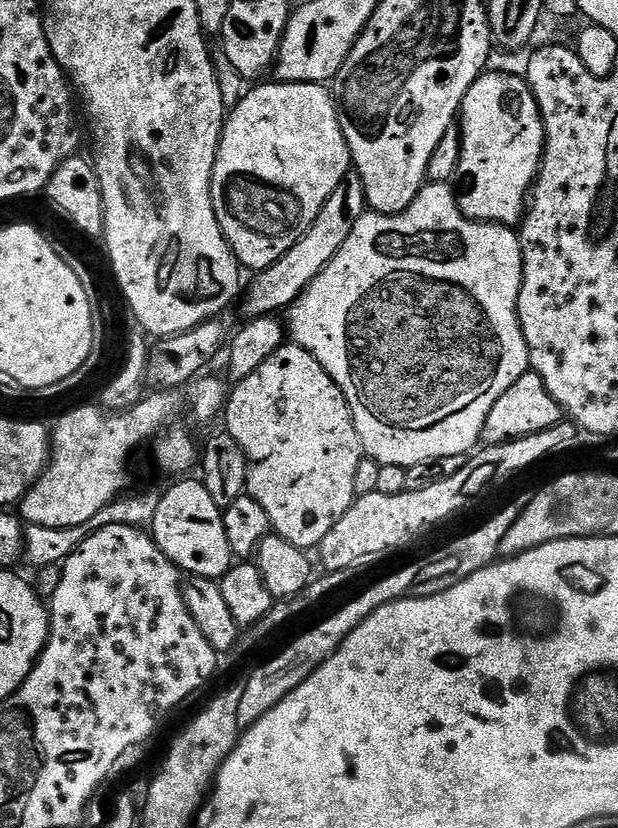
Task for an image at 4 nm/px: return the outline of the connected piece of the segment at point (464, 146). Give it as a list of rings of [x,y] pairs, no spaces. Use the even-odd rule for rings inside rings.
[[[485,71],[483,76],[478,77],[474,82],[474,86],[470,86],[470,90],[466,94],[463,104],[460,105],[458,113],[458,131],[460,133],[460,161],[458,162],[458,170],[456,176],[460,180],[460,188],[458,184],[458,203],[460,205],[460,213],[467,220],[479,220],[485,224],[507,224],[516,226],[523,221],[526,205],[530,200],[532,185],[536,183],[536,175],[540,173],[540,160],[544,157],[544,123],[540,121],[540,107],[536,105],[536,99],[531,88],[528,87],[528,81],[523,75],[511,76],[508,72],[492,72]]]

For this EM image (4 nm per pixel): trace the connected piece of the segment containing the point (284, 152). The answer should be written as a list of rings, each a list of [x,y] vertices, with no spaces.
[[[260,82],[249,87],[252,89],[237,102],[236,109],[233,112],[231,109],[227,113],[224,129],[220,135],[220,145],[216,151],[216,161],[212,167],[212,205],[216,211],[220,228],[224,231],[224,236],[237,260],[245,269],[252,268],[251,270],[263,270],[274,262],[278,262],[278,258],[282,258],[282,254],[286,254],[286,250],[290,250],[294,246],[294,242],[298,242],[298,238],[302,238],[302,234],[306,234],[308,227],[318,218],[326,198],[330,198],[330,194],[334,194],[334,190],[338,190],[340,183],[349,176],[354,168],[348,143],[342,134],[340,109],[337,108],[331,91],[324,84],[264,83]]]

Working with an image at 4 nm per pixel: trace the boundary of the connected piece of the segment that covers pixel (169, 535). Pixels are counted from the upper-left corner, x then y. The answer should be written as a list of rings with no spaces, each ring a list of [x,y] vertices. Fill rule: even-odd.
[[[180,478],[168,489],[163,489],[158,510],[150,525],[150,535],[156,544],[170,558],[170,562],[181,573],[193,576],[219,578],[227,574],[234,563],[230,541],[226,539],[226,526],[221,508],[210,498],[206,486],[199,479]]]

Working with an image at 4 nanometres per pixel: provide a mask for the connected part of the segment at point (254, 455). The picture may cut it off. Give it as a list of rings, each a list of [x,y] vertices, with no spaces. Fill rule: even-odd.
[[[285,342],[278,350],[274,350],[274,354],[270,354],[270,358],[266,358],[266,362],[262,362],[262,366],[258,366],[258,370],[254,370],[254,374],[250,374],[245,380],[239,381],[233,388],[236,389],[233,392],[231,389],[226,400],[226,416],[228,412],[226,432],[227,435],[234,437],[240,449],[243,450],[245,458],[248,459],[247,495],[253,496],[258,502],[258,506],[262,506],[262,510],[266,510],[266,518],[270,518],[271,531],[275,535],[286,538],[286,542],[299,548],[315,549],[322,542],[322,538],[326,538],[326,534],[330,534],[330,530],[334,530],[334,522],[338,522],[338,518],[342,518],[342,514],[346,514],[346,510],[350,510],[352,501],[357,497],[354,478],[362,459],[362,449],[356,427],[352,421],[352,411],[342,394],[342,390],[338,390],[338,386],[332,381],[330,374],[326,374],[323,366],[305,348],[300,348],[291,342]]]

